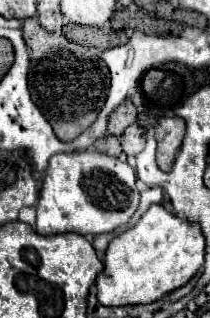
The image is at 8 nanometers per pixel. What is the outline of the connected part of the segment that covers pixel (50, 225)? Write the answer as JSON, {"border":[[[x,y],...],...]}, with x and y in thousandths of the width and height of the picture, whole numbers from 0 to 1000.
{"border":[[[476,478],[257,484],[219,528],[181,623],[171,730],[229,736],[495,736],[600,704],[657,654],[648,541],[581,509]]]}

